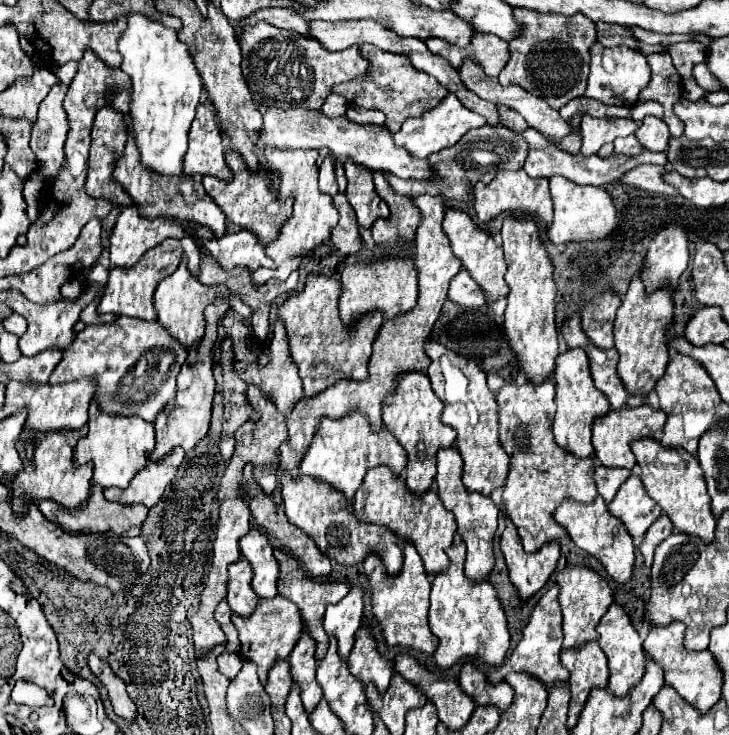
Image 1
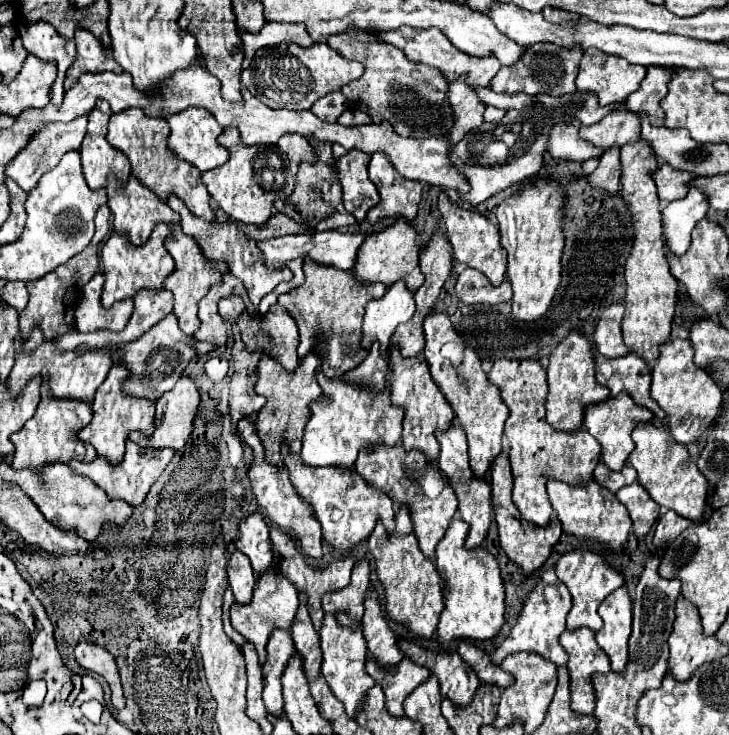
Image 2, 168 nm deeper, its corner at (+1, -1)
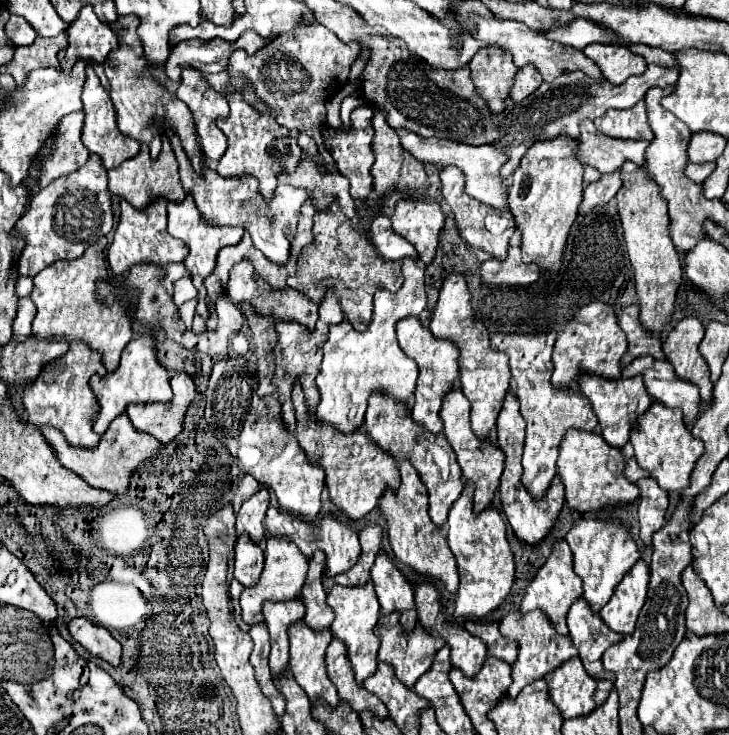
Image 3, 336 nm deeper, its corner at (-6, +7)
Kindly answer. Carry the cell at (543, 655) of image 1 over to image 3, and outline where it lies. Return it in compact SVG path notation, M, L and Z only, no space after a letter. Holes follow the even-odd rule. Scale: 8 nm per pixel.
M560 540L552 554L548 556L546 564L538 570L536 578L530 582L530 586L526 588L526 596L522 598L522 606L520 610L522 612L530 612L530 610L544 610L548 614L548 618L552 620L554 628L558 634L568 634L568 626L566 626L566 614L572 606L574 600L578 600L582 596L582 580L574 574L574 568L572 568L572 554L570 554L570 546L566 540Z

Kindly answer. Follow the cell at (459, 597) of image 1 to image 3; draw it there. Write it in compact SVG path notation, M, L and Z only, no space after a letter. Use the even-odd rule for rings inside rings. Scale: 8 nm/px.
M466 484L462 496L454 502L448 514L448 542L450 550L456 556L460 586L456 596L454 616L474 616L482 618L490 610L498 608L500 602L508 596L514 582L514 558L506 538L506 524L496 508L486 508L480 514L472 510L474 484Z

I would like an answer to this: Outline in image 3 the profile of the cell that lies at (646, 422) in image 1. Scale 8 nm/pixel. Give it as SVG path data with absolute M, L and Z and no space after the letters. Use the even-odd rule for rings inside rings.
M582 372L578 376L578 386L582 390L582 394L592 402L594 414L598 418L598 424L602 428L602 436L604 440L614 446L614 448L624 448L624 444L630 438L630 428L636 426L636 418L650 408L652 398L648 396L642 376L632 376L632 378L616 378L616 380L608 380L602 378L598 374L590 374L590 372Z

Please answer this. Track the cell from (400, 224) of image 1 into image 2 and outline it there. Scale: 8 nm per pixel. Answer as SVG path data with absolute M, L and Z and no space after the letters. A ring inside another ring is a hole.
M379 152L371 156L369 178L381 196L381 202L367 214L369 224L377 224L383 218L403 218L407 222L415 220L423 190L419 182L405 180L399 172L395 172L387 156Z

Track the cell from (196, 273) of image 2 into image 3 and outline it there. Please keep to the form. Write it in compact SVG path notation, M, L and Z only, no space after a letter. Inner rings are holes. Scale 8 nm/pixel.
M188 194L182 202L168 202L168 232L174 238L186 242L186 246L190 248L184 264L190 270L192 284L198 290L198 308L196 308L196 314L200 314L200 316L206 318L208 316L208 308L206 308L206 300L204 300L206 298L206 290L202 286L202 280L212 274L212 270L216 266L216 254L218 254L218 250L224 248L224 246L238 244L242 240L244 230L240 226L214 226L214 224L208 224L200 216L200 210L196 210L194 198L190 198L190 194Z

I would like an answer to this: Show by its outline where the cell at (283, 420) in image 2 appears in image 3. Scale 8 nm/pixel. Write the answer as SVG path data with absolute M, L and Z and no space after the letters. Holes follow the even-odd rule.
M326 290L322 302L320 302L320 316L316 322L314 330L308 330L306 326L298 324L298 322L276 322L276 332L278 332L278 344L274 348L276 354L276 372L272 378L272 384L278 390L278 402L282 402L282 418L286 420L286 426L290 432L294 432L296 428L296 418L294 418L294 408L290 402L290 390L292 390L292 382L300 380L302 388L304 388L304 396L306 396L306 404L310 408L310 412L314 414L320 394L316 388L316 376L320 370L320 362L322 362L322 346L328 338L328 328L332 324L340 324L344 320L342 308L338 306L338 298L334 298L334 290Z

